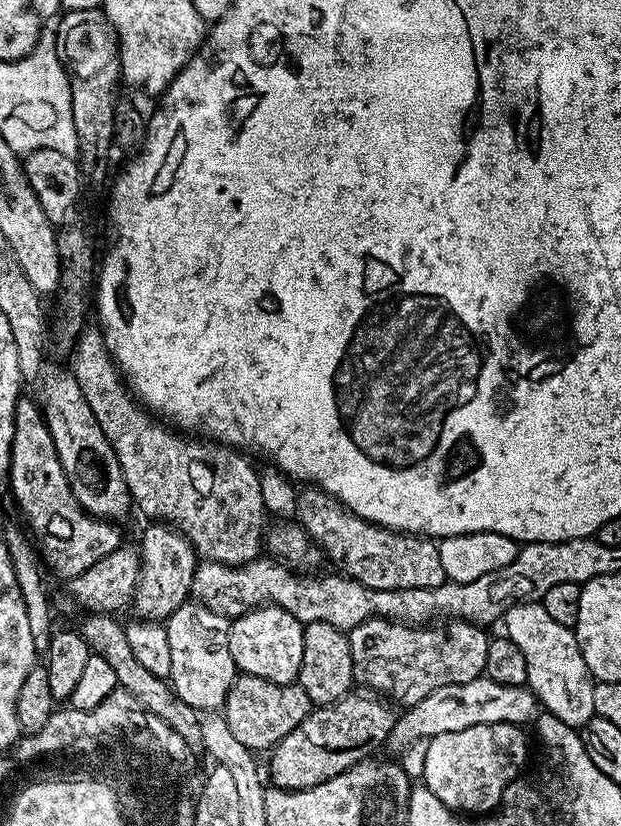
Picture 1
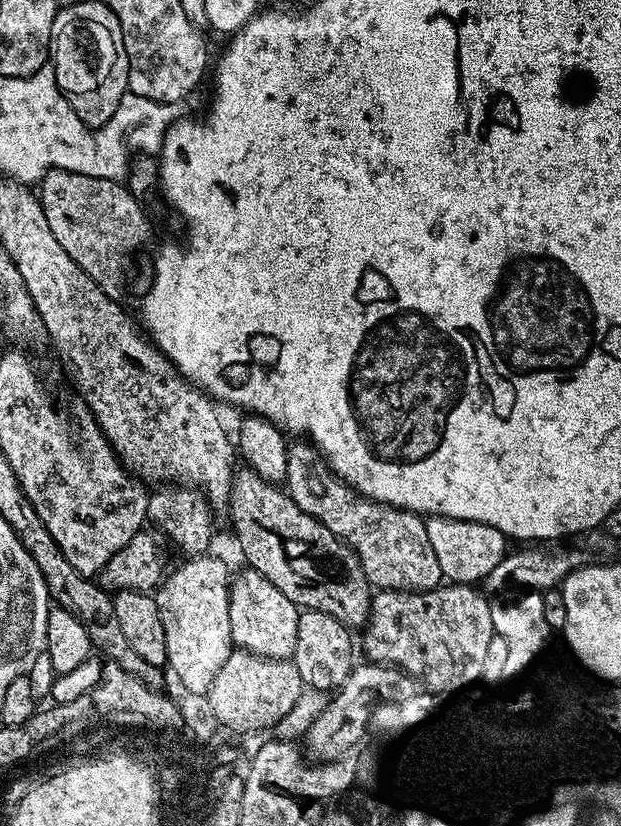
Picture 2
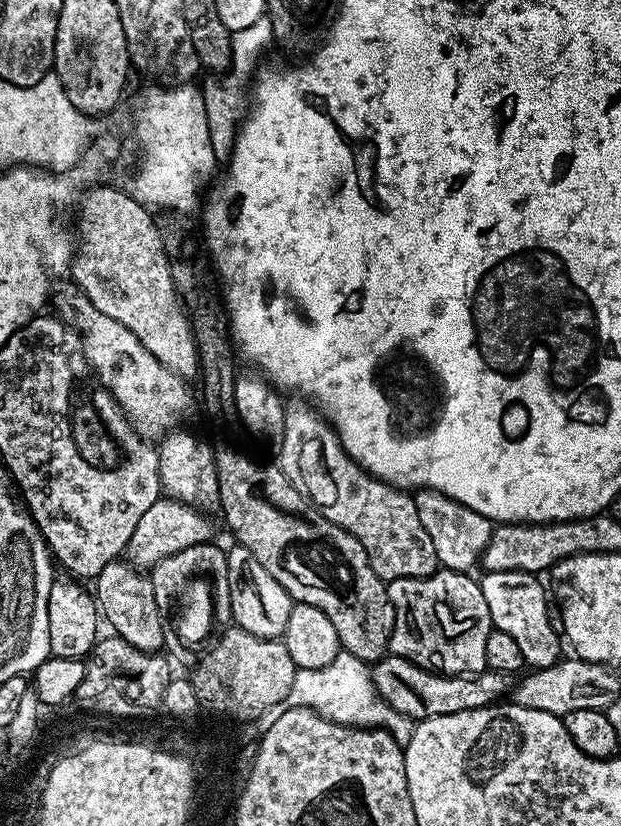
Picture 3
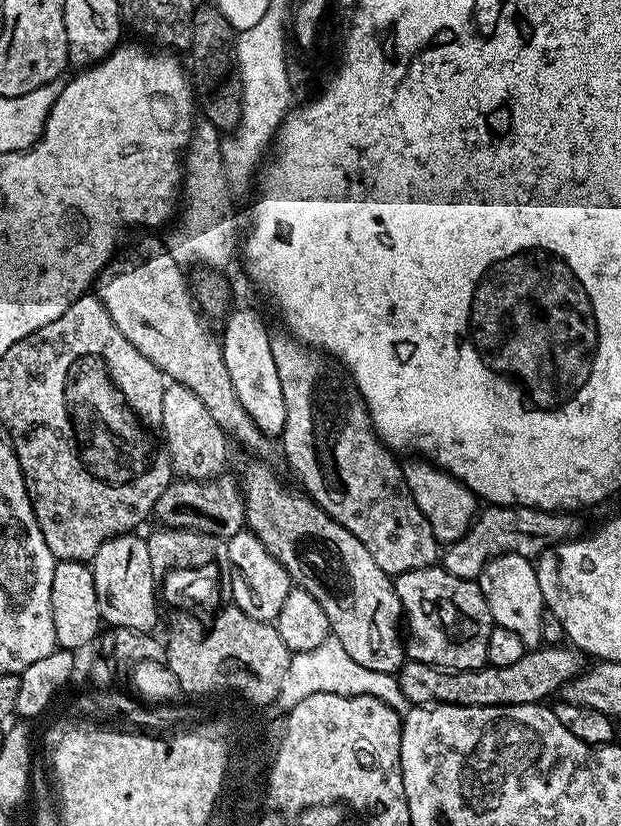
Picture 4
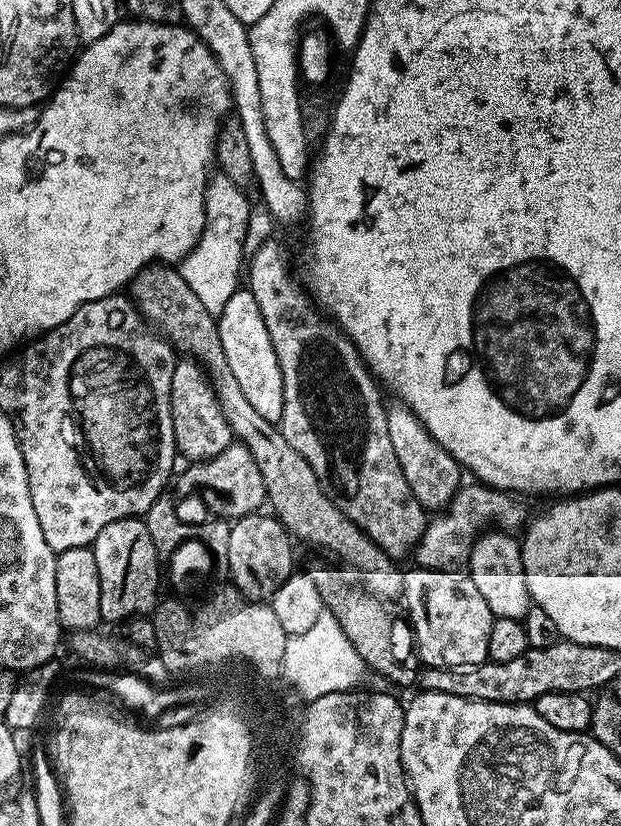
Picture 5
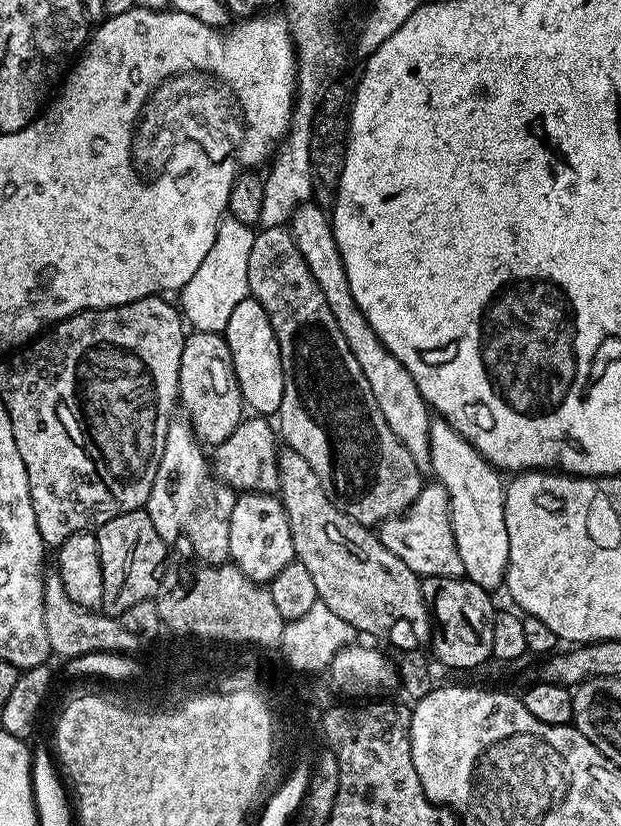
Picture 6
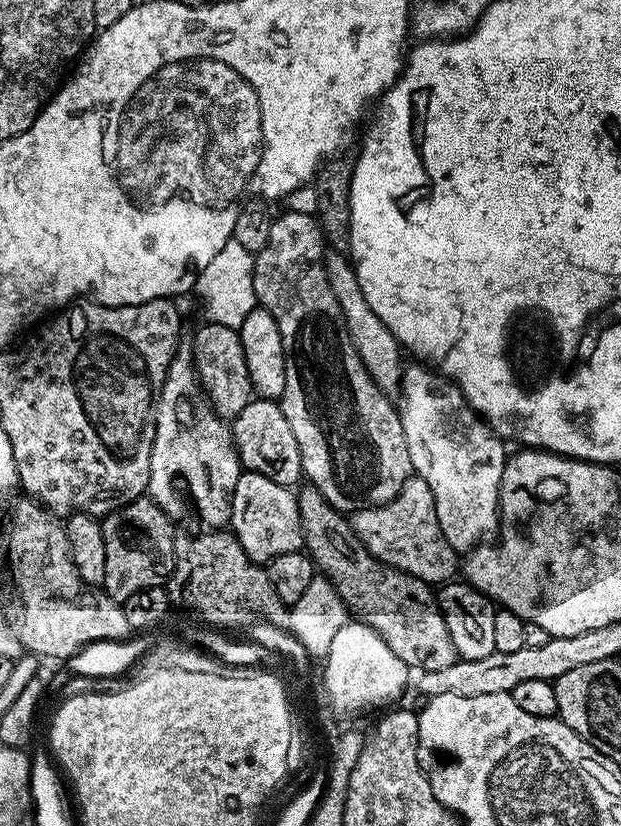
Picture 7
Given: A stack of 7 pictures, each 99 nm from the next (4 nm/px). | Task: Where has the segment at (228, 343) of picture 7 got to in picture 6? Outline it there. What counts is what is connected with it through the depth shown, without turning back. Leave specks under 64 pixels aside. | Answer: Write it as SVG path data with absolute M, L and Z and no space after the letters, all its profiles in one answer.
M189 331L182 346L182 362L178 366L180 383L179 407L197 440L204 446L215 446L226 442L230 434L245 419L246 405L240 393L238 378L235 376L234 362L231 360L230 346L219 332Z

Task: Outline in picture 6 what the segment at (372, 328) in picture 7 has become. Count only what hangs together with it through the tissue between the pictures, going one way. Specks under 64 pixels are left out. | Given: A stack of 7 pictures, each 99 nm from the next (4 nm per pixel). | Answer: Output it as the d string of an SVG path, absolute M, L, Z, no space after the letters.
M315 202L303 204L291 216L290 231L302 258L306 258L306 266L310 266L310 274L314 274L314 282L318 282L318 290L322 290L326 297L326 306L330 306L338 322L338 330L346 334L346 346L350 346L358 366L362 366L362 374L366 374L366 382L378 402L378 410L382 410L382 418L386 418L386 426L390 426L398 442L410 450L410 458L414 458L416 465L422 470L427 469L432 463L430 426L433 421L428 403L422 398L414 378L410 378L410 370L406 370L406 366L402 366L402 362L386 350L370 322L366 322L362 310L358 310L358 302L354 302L354 294L350 294L350 278L346 278L346 266L334 238L331 215Z

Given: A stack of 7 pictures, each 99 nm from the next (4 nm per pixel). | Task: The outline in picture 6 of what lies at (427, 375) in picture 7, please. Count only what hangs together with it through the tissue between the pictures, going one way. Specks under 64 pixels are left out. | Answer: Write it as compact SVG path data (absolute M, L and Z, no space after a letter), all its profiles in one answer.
M433 419L430 426L430 446L432 463L430 472L435 479L444 485L448 492L448 501L452 507L452 529L458 546L458 555L462 558L464 576L473 580L478 586L495 590L504 584L504 575L510 558L510 538L506 534L506 514L504 513L505 481L500 481L501 473L493 464L473 446L464 435L454 430L444 420Z

